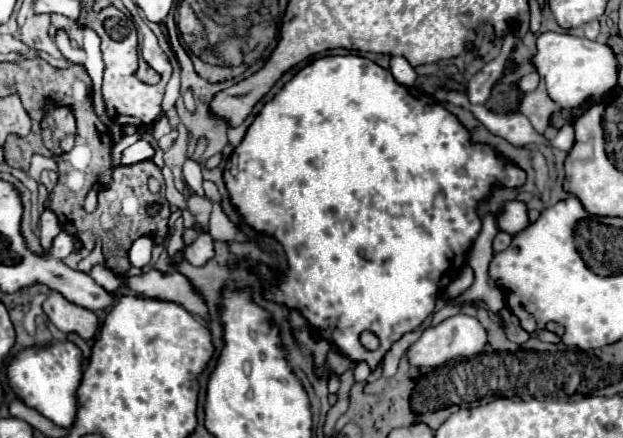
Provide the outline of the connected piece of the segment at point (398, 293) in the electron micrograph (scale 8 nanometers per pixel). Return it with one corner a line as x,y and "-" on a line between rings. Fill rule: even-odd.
349,54
349,56
325,56
317,58
315,62
307,64
303,70
299,70
275,96
269,100
261,112
255,116
253,124
249,126
243,142
235,148
231,154
227,168
225,168
225,184
231,194
231,202
241,212
243,220
253,226
259,232
267,232
275,236
283,246
289,260
289,272
287,278
283,276
279,286
269,284
269,268
257,266
257,272
261,274
267,290
265,298
271,301
285,304
289,308
297,308
303,312
303,316
309,320
313,330
321,330
327,340
333,340
333,344
341,350
341,354
353,362
365,360
371,368
377,368
385,352
391,348
393,342
397,342
403,334
415,330
433,310
437,304
437,294
447,288
447,284
461,274
461,270
467,266
467,260
471,244
475,242
481,220
477,213
479,202
487,200
491,196
491,190
495,186
505,188
519,188
523,186
527,174
503,158
493,146
489,144
477,144
471,142
471,132
459,122
455,114
443,108
441,102
437,102
433,96
421,94
415,88
401,86
395,82
389,70
383,70
375,62
-
363,330
379,332
379,348
377,350
365,350
359,342
359,334

